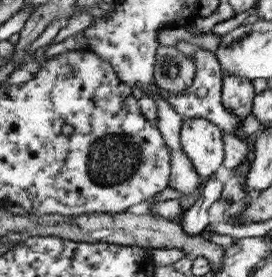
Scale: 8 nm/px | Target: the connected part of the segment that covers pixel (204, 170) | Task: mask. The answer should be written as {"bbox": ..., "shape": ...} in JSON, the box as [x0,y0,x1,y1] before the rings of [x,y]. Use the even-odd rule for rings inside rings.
{"bbox":[182,118,224,179],"shape":[[[187,118],[183,123],[182,149],[202,179],[215,174],[224,161],[223,134],[217,124],[205,118]]]}

